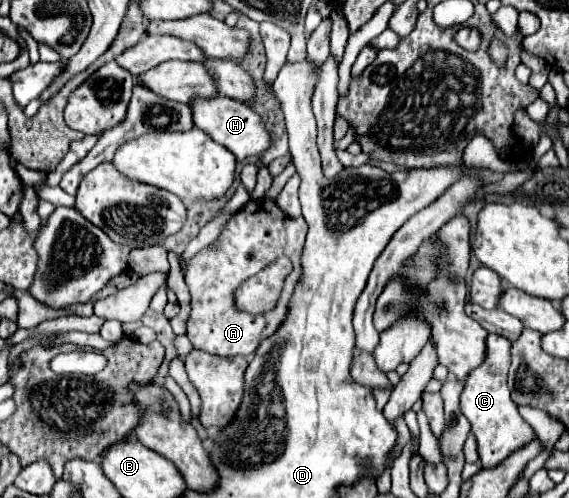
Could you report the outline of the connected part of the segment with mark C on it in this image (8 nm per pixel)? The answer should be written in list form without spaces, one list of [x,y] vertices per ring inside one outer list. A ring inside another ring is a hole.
[[[490,334],[486,362],[466,378],[466,386],[462,392],[462,402],[460,402],[462,414],[472,424],[472,434],[478,440],[480,464],[484,468],[500,466],[500,462],[504,462],[510,454],[514,454],[514,450],[520,450],[522,446],[534,440],[534,430],[518,414],[518,406],[510,398],[510,388],[506,384],[510,368],[510,346],[512,342],[506,340],[504,336]]]

